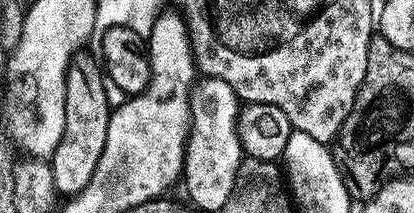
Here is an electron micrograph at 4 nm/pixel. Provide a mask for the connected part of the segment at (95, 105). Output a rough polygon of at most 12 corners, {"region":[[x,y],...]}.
{"region":[[73,67],[66,130],[50,157],[61,197],[94,178],[110,107],[91,70]]}

